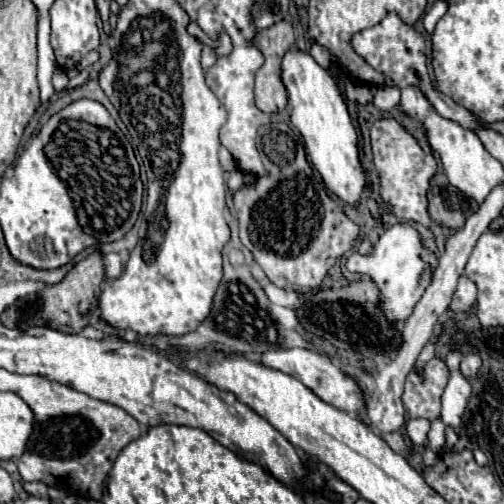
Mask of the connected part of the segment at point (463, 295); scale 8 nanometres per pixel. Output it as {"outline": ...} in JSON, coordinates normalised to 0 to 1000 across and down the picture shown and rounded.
{"outline":[[[917,546],[913,558],[909,558],[909,569],[905,569],[905,581],[897,589],[897,605],[893,609],[901,617],[925,621],[925,617],[937,613],[940,601],[944,601],[944,565],[925,546]]]}

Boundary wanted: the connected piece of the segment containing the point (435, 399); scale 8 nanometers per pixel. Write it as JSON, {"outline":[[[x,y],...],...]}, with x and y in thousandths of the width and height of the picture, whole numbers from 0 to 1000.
{"outline":[[[857,712],[841,728],[841,748],[817,736],[806,752],[798,784],[813,827],[841,827],[849,835],[873,827],[873,784],[889,756],[889,728],[873,712]]]}

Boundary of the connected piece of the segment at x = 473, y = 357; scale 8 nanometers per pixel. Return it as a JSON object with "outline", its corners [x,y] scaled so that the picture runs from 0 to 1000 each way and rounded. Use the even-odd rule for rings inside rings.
{"outline":[[[933,700],[933,704],[925,704],[925,708],[917,712],[917,720],[913,720],[913,736],[921,740],[921,748],[940,748],[940,744],[948,740],[952,724],[956,724],[952,708],[948,708],[944,700]]]}

